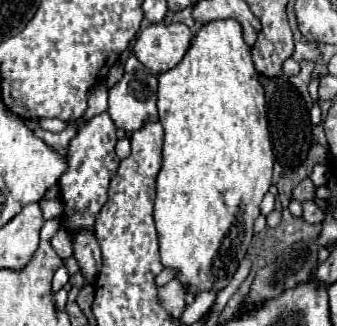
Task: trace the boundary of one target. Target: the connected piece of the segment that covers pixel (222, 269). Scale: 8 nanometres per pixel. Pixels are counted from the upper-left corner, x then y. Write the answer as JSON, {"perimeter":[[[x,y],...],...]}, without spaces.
{"perimeter":[[[233,19],[211,21],[211,23],[203,25],[197,31],[197,35],[193,37],[191,47],[185,53],[185,57],[181,59],[181,63],[159,75],[159,93],[157,95],[159,95],[159,101],[157,101],[159,121],[165,127],[165,143],[163,143],[163,151],[161,151],[163,165],[157,175],[157,199],[155,199],[155,227],[157,227],[157,235],[159,235],[161,263],[163,263],[163,267],[177,271],[177,281],[181,281],[181,285],[185,287],[187,293],[197,295],[201,291],[211,291],[211,289],[221,291],[229,285],[235,269],[239,267],[239,263],[243,261],[243,257],[247,253],[247,247],[253,237],[253,221],[259,217],[259,203],[261,203],[263,195],[269,191],[271,177],[273,177],[273,161],[275,161],[271,139],[269,139],[269,127],[267,127],[265,91],[259,83],[257,71],[251,61],[251,47],[245,45],[245,41],[243,41],[241,25]]]}

